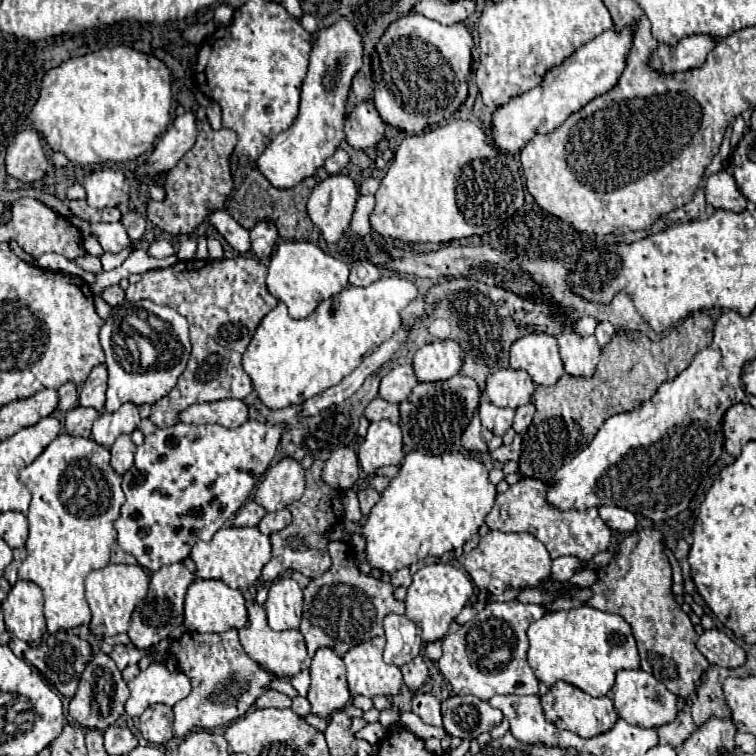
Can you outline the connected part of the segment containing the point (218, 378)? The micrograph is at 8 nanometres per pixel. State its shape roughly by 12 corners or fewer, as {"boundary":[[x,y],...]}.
{"boundary":[[254,258],[178,260],[126,288],[188,318],[192,354],[156,428],[244,400],[242,354],[278,304]]}

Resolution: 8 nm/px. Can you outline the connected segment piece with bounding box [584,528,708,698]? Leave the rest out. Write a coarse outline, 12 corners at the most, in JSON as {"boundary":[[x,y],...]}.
{"boundary":[[658,528],[626,534],[584,602],[620,614],[642,670],[690,696],[708,668]]}

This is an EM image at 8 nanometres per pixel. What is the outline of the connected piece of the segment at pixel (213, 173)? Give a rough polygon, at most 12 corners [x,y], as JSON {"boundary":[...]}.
{"boundary":[[200,122],[150,222],[194,232],[234,188],[236,134]]}

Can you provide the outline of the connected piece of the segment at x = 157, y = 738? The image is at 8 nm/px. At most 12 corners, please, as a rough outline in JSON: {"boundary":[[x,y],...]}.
{"boundary":[[166,704],[148,706],[138,730],[150,744],[172,738],[174,712]]}

